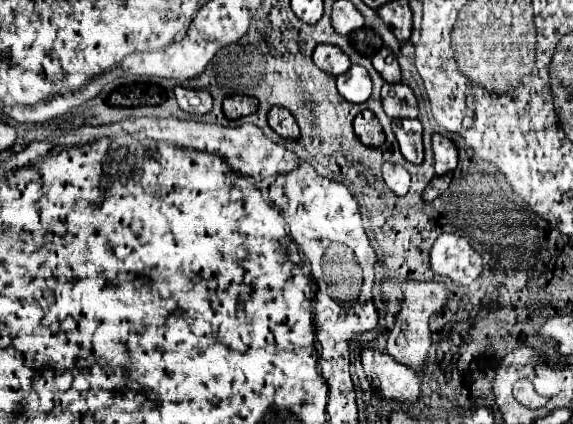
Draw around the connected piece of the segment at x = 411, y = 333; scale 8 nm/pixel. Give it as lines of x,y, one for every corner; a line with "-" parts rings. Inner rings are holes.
403,280
401,282
403,298
401,298
401,311
397,314
395,328
387,340
387,352
399,360
401,364
413,368
417,374
425,372
425,358
431,346
430,317
449,302
449,292
443,282
417,282
417,280

